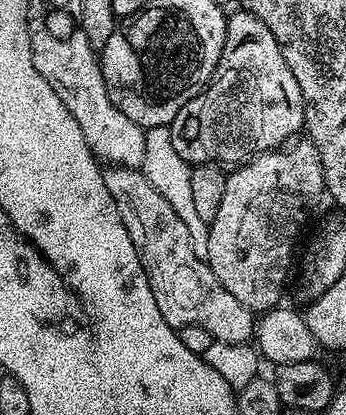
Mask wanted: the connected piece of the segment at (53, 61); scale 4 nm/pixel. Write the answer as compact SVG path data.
M37 22L30 23L29 37L35 70L47 78L55 94L59 94L63 106L67 106L71 118L79 122L79 130L83 130L83 138L87 138L87 146L98 161L118 168L140 169L145 129L131 122L127 114L123 114L109 101L101 73L101 61L89 39L80 30L73 30L70 36L52 36Z

